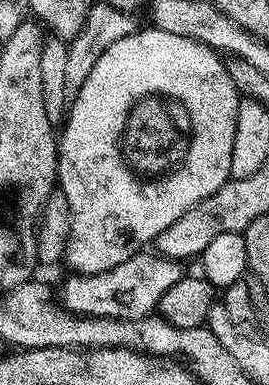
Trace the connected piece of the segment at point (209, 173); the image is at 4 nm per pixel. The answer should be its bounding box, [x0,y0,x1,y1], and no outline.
[57,26,240,276]

